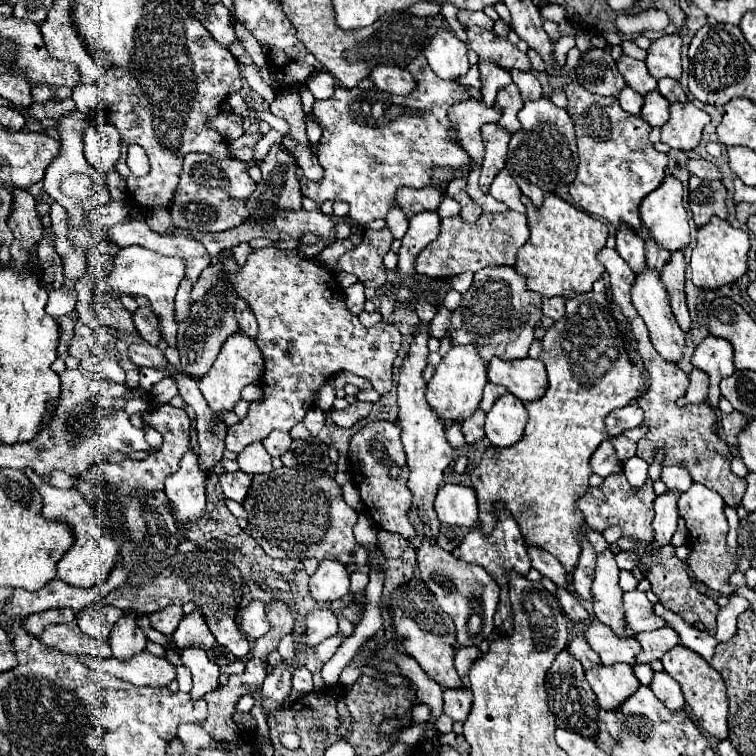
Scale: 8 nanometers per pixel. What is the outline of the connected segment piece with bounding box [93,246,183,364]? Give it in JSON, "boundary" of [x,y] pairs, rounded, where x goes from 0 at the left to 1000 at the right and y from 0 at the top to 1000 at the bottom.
{"boundary":[[[168,325],[160,328],[152,336],[152,347],[147,360],[139,365],[139,381],[128,381],[123,389],[123,399],[128,407],[136,405],[136,394],[142,392],[192,392],[200,405],[202,413],[210,418],[210,439],[216,444],[216,450],[221,452],[221,463],[218,463],[218,474],[226,481],[237,481],[237,468],[231,460],[231,442],[234,442],[234,429],[231,429],[231,407],[229,407],[229,394],[234,386],[237,373],[242,370],[242,347],[237,341],[226,341],[226,339],[216,339],[208,336],[202,331],[194,331],[189,325]]]}

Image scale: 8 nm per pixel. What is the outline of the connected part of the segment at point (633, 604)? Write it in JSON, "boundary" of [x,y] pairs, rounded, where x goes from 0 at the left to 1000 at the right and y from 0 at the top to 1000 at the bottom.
{"boundary":[[[845,780],[827,783],[824,796],[827,796],[827,817],[835,836],[858,836],[882,828],[877,817],[864,812],[864,799],[856,794],[853,783]]]}

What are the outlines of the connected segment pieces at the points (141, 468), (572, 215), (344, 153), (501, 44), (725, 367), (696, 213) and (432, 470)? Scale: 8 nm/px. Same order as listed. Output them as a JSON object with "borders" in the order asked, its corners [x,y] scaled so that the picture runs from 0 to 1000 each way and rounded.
{"borders":[[[[216,534],[205,545],[192,545],[192,561],[197,561],[208,571],[213,571],[216,590],[213,590],[210,598],[197,601],[189,611],[152,611],[152,614],[131,611],[123,619],[118,619],[115,624],[110,624],[107,630],[112,635],[142,635],[144,640],[149,640],[160,651],[176,648],[181,653],[194,653],[194,651],[202,651],[202,648],[216,648],[216,635],[221,632],[221,627],[226,627],[226,624],[231,624],[231,619],[237,619],[237,608],[250,595],[253,556],[250,556],[250,550],[242,540],[229,540],[224,534]]],[[[724,257],[713,278],[708,278],[697,259],[692,259],[692,270],[697,275],[702,315],[694,325],[687,328],[681,357],[697,368],[697,384],[702,381],[705,386],[724,394],[758,394],[779,386],[784,373],[792,370],[800,360],[798,349],[790,344],[790,336],[792,328],[800,325],[803,299],[792,288],[763,278],[734,257]]],[[[560,71],[541,87],[541,95],[552,103],[552,116],[541,127],[504,124],[496,116],[443,116],[443,124],[433,132],[417,132],[414,151],[422,156],[427,172],[419,209],[430,230],[414,241],[401,235],[398,254],[419,272],[430,265],[456,265],[464,272],[462,286],[485,296],[499,288],[509,288],[522,270],[522,254],[528,246],[560,249],[570,243],[573,220],[618,220],[620,209],[612,196],[594,188],[597,161],[591,146],[618,132],[618,122],[607,108],[581,106],[570,95]]],[[[615,37],[620,48],[620,63],[631,69],[634,82],[652,82],[668,93],[689,93],[700,95],[700,79],[697,71],[687,69],[681,58],[673,53],[657,50],[652,42],[644,42],[639,37]]],[[[935,444],[917,468],[917,484],[938,495],[938,532],[943,540],[951,534],[951,505],[959,497],[967,497],[972,492],[970,487],[970,460],[956,447]]],[[[922,233],[911,235],[911,278],[922,299],[933,299],[940,286],[962,288],[959,272],[959,246],[954,238],[925,238]]],[[[557,429],[549,450],[544,455],[544,468],[541,474],[533,479],[533,492],[528,500],[528,511],[525,511],[525,521],[528,521],[528,566],[530,566],[530,587],[536,593],[536,606],[538,606],[538,616],[541,616],[541,632],[538,632],[538,646],[544,648],[544,672],[538,677],[549,706],[554,712],[562,712],[562,698],[567,696],[570,701],[570,714],[578,717],[581,712],[581,701],[583,701],[583,690],[578,688],[578,680],[573,675],[573,661],[578,653],[578,646],[586,640],[586,622],[597,614],[599,608],[599,595],[589,582],[589,561],[575,550],[575,545],[567,542],[565,526],[562,526],[562,516],[565,516],[565,505],[557,497],[557,489],[565,481],[565,429]]]]}

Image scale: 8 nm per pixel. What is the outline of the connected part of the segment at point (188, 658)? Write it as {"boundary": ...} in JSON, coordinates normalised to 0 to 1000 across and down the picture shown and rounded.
{"boundary":[[[245,857],[239,862],[239,873],[255,892],[255,926],[263,926],[274,915],[290,910],[290,881],[284,881],[266,857]]]}

